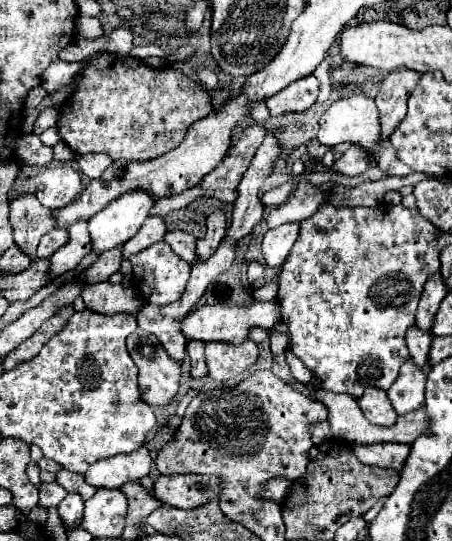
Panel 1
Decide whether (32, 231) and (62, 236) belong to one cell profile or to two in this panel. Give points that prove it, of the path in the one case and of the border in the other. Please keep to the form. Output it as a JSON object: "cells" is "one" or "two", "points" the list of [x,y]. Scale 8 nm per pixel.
{"cells":"two","points":[[38,259],[37,248],[39,242],[41,241],[41,238],[45,234],[47,234],[47,232],[54,230],[56,227]]}

